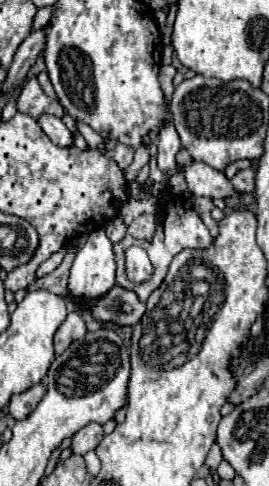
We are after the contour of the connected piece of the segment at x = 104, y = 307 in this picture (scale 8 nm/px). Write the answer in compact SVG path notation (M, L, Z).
M113 287L103 299L95 301L91 311L85 315L91 315L99 321L113 321L119 325L135 325L145 313L145 305L139 303L137 295L133 291L125 291L121 287Z

